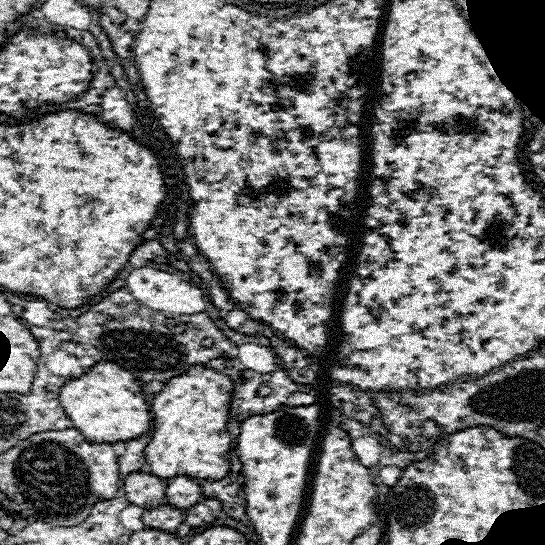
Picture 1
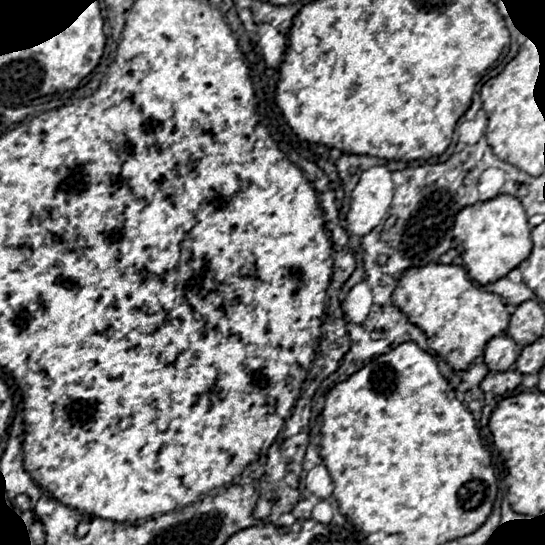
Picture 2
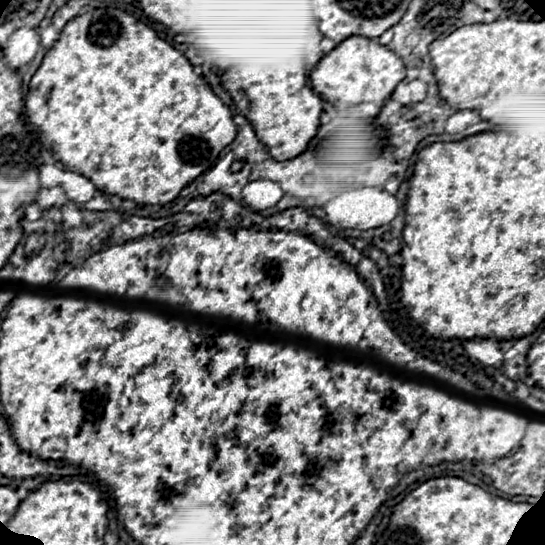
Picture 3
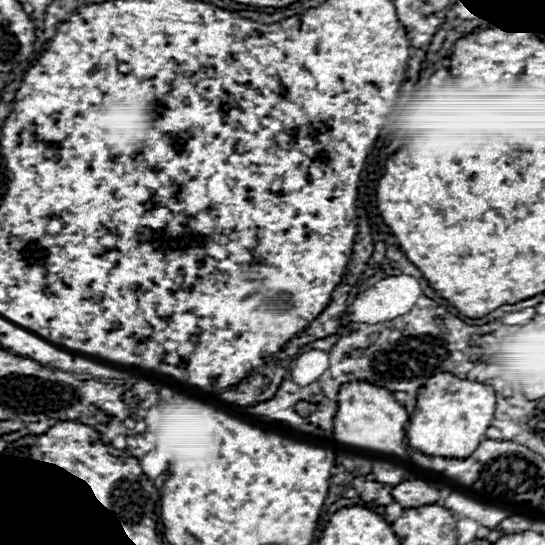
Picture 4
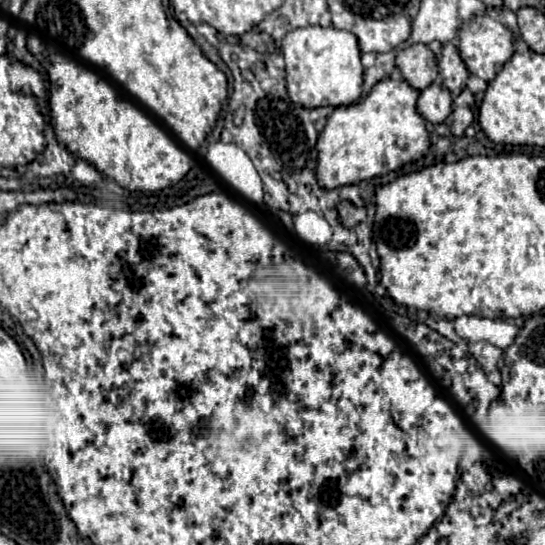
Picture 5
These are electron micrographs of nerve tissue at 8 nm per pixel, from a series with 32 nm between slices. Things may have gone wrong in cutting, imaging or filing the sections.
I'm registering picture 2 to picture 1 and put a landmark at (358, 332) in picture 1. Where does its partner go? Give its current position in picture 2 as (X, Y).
(241, 393)

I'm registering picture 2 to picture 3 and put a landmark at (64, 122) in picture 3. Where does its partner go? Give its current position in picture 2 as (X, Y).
(377, 511)

